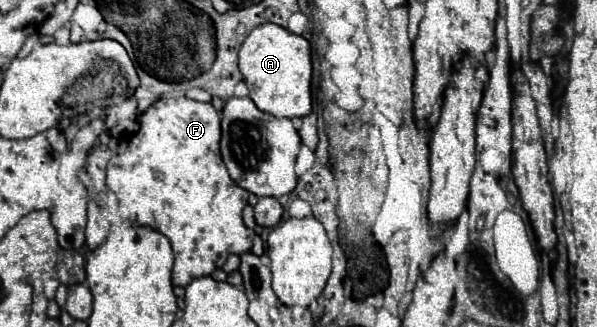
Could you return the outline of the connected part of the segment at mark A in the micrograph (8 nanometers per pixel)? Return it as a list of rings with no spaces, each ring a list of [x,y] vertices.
[[[271,22],[253,28],[239,46],[239,70],[249,88],[249,98],[261,112],[279,118],[303,118],[311,113],[311,50],[303,36]]]

